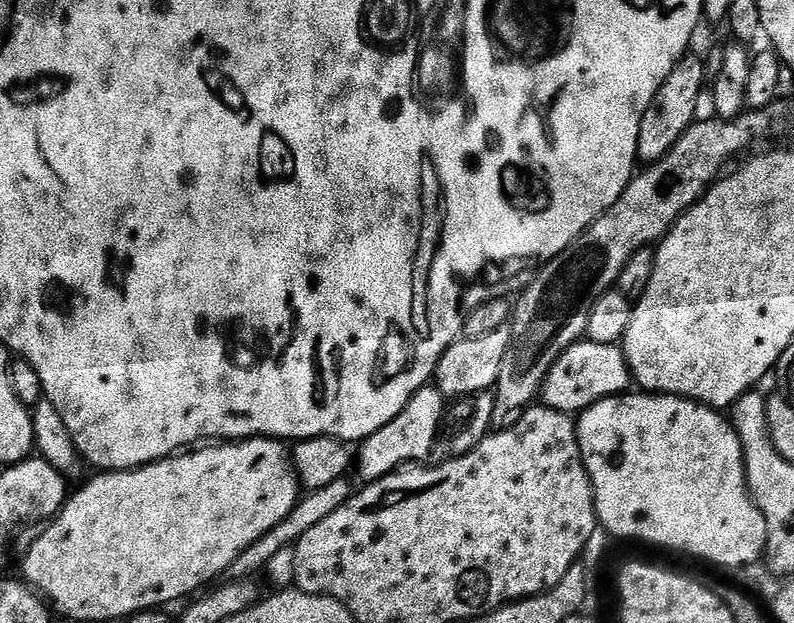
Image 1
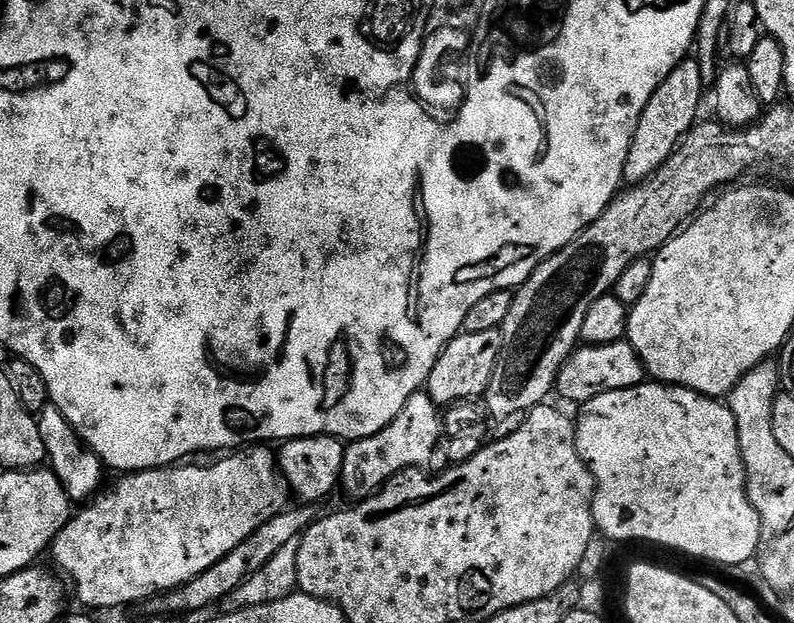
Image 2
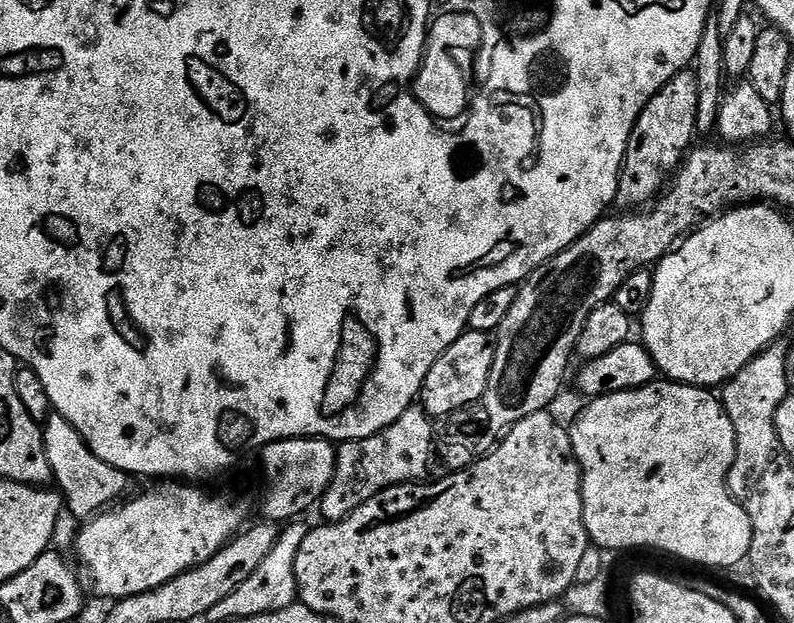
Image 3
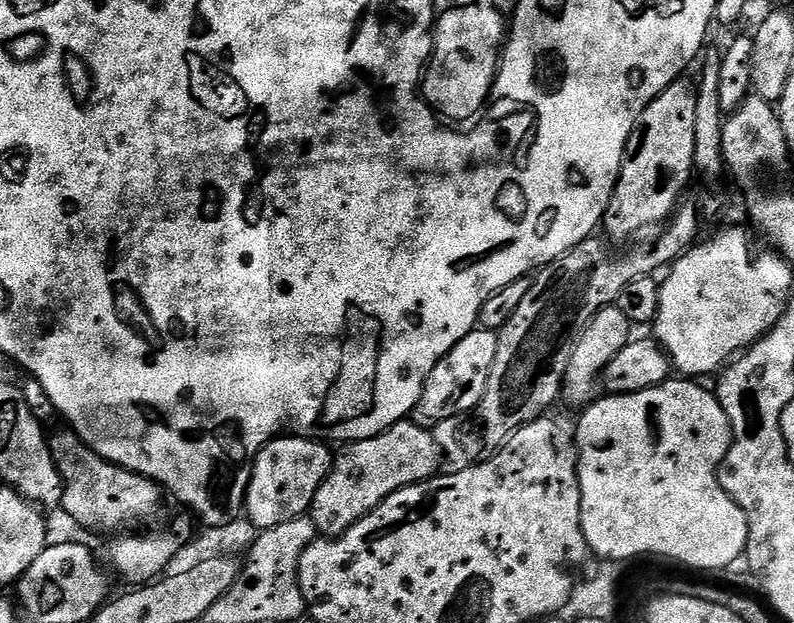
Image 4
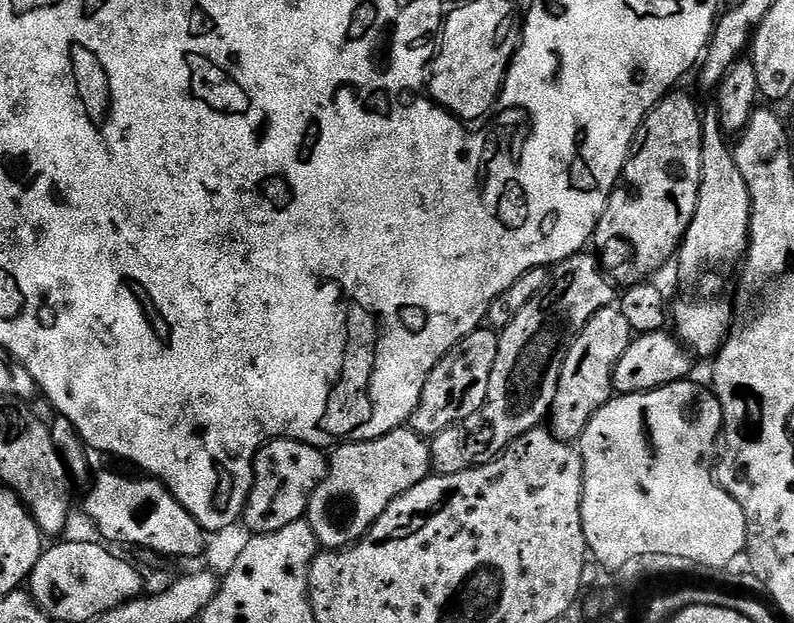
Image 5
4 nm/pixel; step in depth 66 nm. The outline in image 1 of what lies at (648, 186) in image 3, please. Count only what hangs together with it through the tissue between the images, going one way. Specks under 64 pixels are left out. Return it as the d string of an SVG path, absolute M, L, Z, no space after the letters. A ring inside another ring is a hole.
M685 54L670 70L666 82L654 94L650 106L640 123L638 130L638 150L637 157L641 161L651 162L660 160L682 138L682 134L697 119L696 111L700 108L700 91L705 91L706 79L703 72L704 60L693 54Z

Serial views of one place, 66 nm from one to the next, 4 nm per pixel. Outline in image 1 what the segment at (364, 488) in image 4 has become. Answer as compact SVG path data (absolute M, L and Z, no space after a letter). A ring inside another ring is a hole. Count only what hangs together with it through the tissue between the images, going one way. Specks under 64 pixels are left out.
M435 386L420 388L399 414L382 430L368 437L359 445L358 464L360 460L360 476L364 482L381 480L397 468L411 465L413 462L424 462L436 444L436 435L441 435L442 421L446 416L446 398Z

